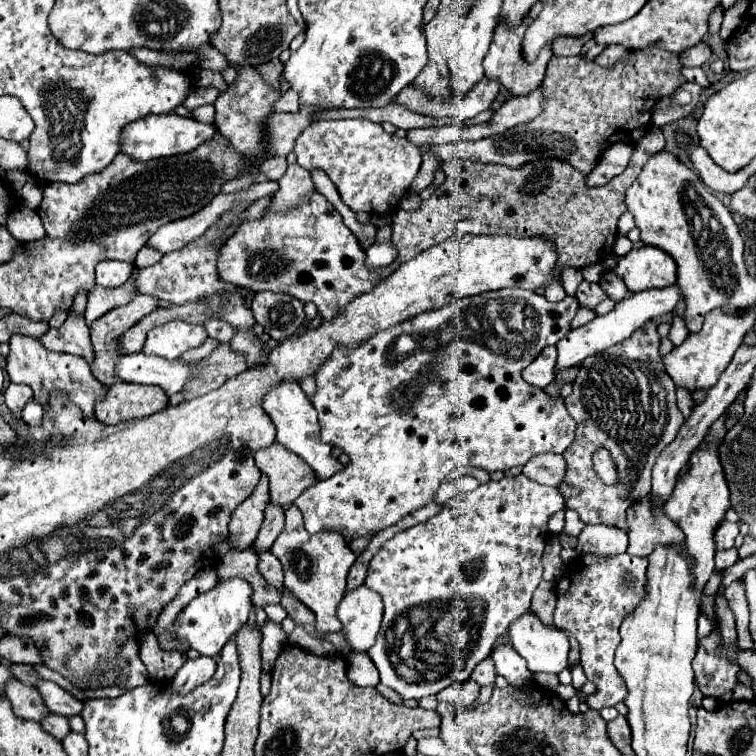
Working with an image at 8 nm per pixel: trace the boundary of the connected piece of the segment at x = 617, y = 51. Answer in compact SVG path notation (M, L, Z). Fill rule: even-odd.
M611 45L595 59L595 62L603 67L612 67L619 59L626 56L629 52L629 49L622 45Z

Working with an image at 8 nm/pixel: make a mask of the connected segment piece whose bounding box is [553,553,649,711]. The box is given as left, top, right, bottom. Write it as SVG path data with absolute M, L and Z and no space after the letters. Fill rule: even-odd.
M621 553L609 559L599 555L581 555L563 569L563 575L555 583L557 607L553 623L571 633L581 645L581 667L587 679L597 685L597 693L585 699L591 709L599 711L603 707L615 707L619 701L625 701L625 681L615 669L613 659L623 619L629 617L635 611L635 603L645 597L647 565L647 557L633 557L629 553Z

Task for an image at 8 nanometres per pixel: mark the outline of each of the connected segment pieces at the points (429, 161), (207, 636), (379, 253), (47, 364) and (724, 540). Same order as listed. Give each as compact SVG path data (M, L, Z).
M425 153L423 163L421 163L421 169L419 169L419 173L417 173L417 177L415 177L415 181L411 183L409 189L411 189L413 193L419 193L419 191L423 191L427 185L431 185L433 179L435 179L437 167L439 167L439 161L433 159L433 155Z
M233 577L233 579L225 579L219 581L213 589L201 593L199 597L195 597L175 619L173 625L169 625L169 635L173 639L181 639L187 641L191 649L195 649L201 655L217 655L223 645L227 643L227 639L237 633L249 619L253 611L253 601L251 601L251 585L245 583L245 579Z
M385 241L385 243L373 243L369 249L367 249L367 263L371 267L383 267L383 265L391 265L393 261L397 259L397 249L391 241Z
M19 333L11 335L9 347L11 351L7 357L7 375L13 383L29 385L33 389L33 399L41 405L45 405L45 399L51 391L65 391L87 417L93 417L93 405L97 399L105 395L105 387L97 379L93 379L91 369L83 357L49 351L41 347L41 343L37 343L37 337L19 335Z
M723 521L717 525L715 529L715 545L717 549L731 549L733 547L733 541L735 537L739 535L739 523L729 523L729 521Z

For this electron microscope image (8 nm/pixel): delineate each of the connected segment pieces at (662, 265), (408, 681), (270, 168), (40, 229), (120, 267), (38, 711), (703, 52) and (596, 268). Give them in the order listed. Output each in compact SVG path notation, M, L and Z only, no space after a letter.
M645 245L629 251L619 259L615 273L619 273L629 291L645 291L653 287L669 287L677 281L677 265L667 251Z
M515 475L515 477L503 477L501 481L489 481L485 485L479 485L475 491L471 493L463 493L457 495L455 499L451 499L449 503L443 505L443 511L439 515L435 515L433 519L419 523L407 531L397 533L393 539L389 539L379 553L373 557L373 561L369 563L369 573L365 579L365 585L369 585L369 589L381 593L383 603L385 603L385 615L383 615L383 623L381 623L381 631L377 633L377 641L375 645L367 651L369 657L373 659L375 667L379 669L381 675L381 683L395 689L403 699L421 699L427 695L437 695L439 691L443 691L445 687L453 685L453 683L461 683L467 681L471 677L473 667L491 655L493 643L497 641L499 635L503 635L509 627L509 623L513 619L517 619L519 615L523 615L525 611L529 611L529 603L531 603L531 595L537 589L541 575L543 575L543 565L541 565L541 555L543 555L543 547L547 541L547 521L549 517L563 509L563 497L559 495L557 487L545 487L539 483L533 483L531 479L525 479L525 475Z
M271 157L271 159L267 159L259 169L261 169L261 173L263 173L265 177L277 181L277 179L281 179L281 177L285 175L287 159L285 159L285 157Z
M18 206L7 218L6 228L9 233L20 243L28 243L42 239L45 229L35 210Z
M101 261L95 268L95 281L101 287L121 287L133 271L133 265L123 261Z
M9 679L9 683L5 683L5 697L11 701L13 713L17 717L41 721L49 713L49 709L45 707L43 699L37 693L37 689L23 685L17 679Z
M699 43L699 45L691 47L689 51L681 51L679 53L679 63L683 67L701 67L709 57L711 57L709 45L707 43Z
M601 263L587 265L582 269L584 280L589 282L599 282L603 275L603 267Z

